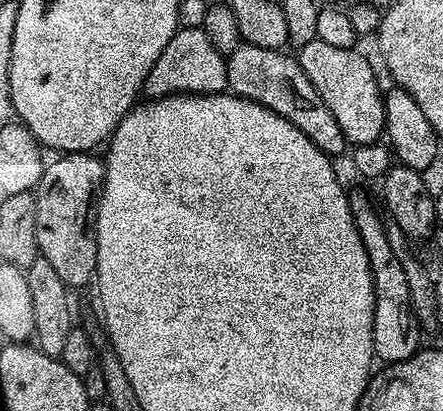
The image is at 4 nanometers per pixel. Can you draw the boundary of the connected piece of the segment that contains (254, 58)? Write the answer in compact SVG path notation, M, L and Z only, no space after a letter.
M244 42L238 44L235 51L228 53L225 62L228 91L259 106L267 106L267 110L287 118L287 122L291 122L291 126L299 126L299 130L303 130L303 134L307 134L307 138L311 138L321 152L330 158L337 158L347 148L346 138L311 86L307 74L303 74L303 66L296 55L288 56L287 53L279 48L264 48Z

